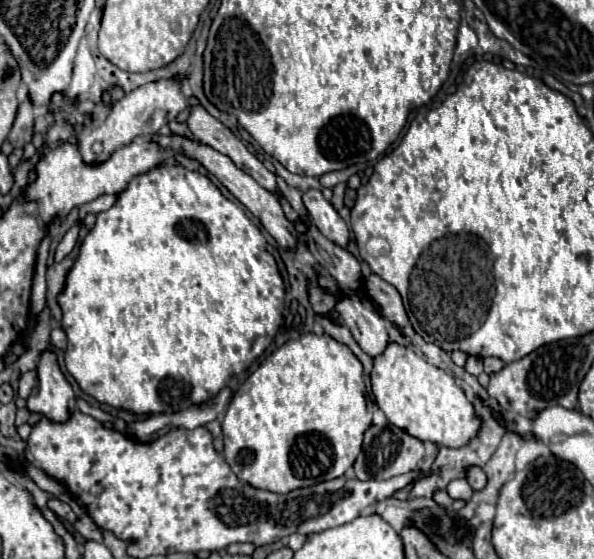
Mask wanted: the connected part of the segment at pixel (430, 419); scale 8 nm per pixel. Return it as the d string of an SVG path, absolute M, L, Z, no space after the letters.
M390 342L388 348L374 358L370 382L378 408L394 426L406 430L410 436L448 448L460 448L478 436L482 418L454 376L428 364L422 356L414 354L412 348Z

